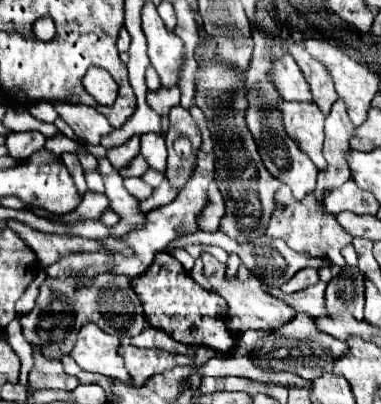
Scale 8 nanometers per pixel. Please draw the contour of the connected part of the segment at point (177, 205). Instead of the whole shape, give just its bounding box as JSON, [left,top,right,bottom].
[111,152,215,278]

